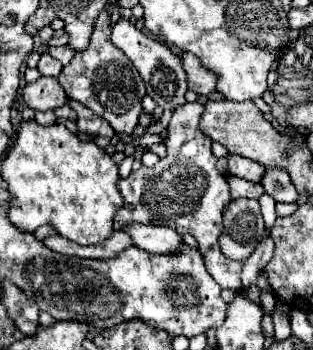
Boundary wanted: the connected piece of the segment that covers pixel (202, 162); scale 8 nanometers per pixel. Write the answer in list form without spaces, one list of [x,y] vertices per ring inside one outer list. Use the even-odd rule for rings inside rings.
[[[184,103],[178,107],[170,119],[166,149],[168,155],[162,157],[154,167],[140,167],[132,171],[126,179],[118,181],[118,189],[124,197],[124,205],[114,215],[114,227],[120,229],[124,223],[164,223],[178,233],[190,233],[198,241],[198,249],[206,261],[206,267],[214,281],[222,289],[244,291],[256,283],[256,273],[270,261],[274,253],[274,241],[270,235],[258,243],[248,263],[226,259],[218,245],[218,235],[222,231],[222,209],[230,203],[230,191],[226,179],[216,169],[216,157],[212,155],[212,141],[200,135],[198,119],[204,111],[200,103]]]

